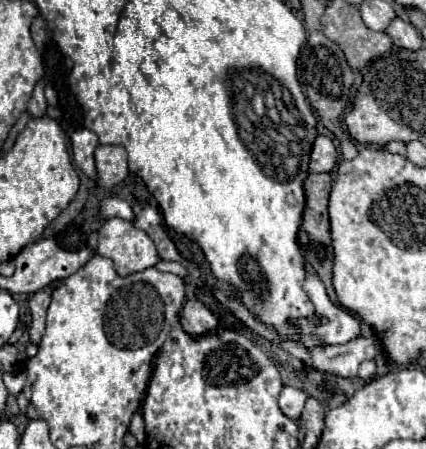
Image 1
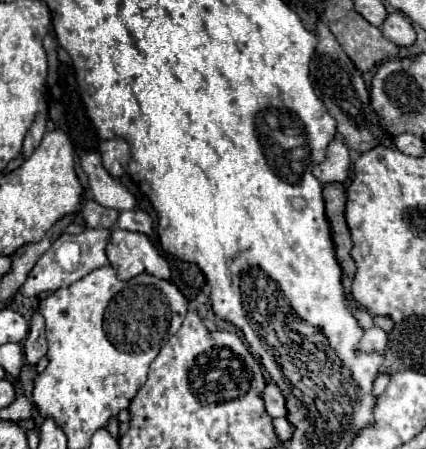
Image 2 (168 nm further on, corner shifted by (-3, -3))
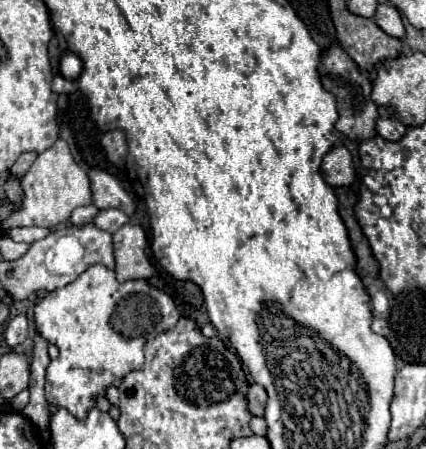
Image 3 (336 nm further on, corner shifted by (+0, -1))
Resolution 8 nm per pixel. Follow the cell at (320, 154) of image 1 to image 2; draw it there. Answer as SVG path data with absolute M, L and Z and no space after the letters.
M334 139L326 149L326 159L318 163L312 173L316 175L316 179L320 179L320 183L334 183L334 181L344 183L348 179L348 171L350 171L348 147L340 139Z

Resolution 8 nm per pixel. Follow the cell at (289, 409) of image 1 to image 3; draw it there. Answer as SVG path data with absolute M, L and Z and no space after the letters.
M251 383L249 385L249 393L247 393L247 405L249 405L249 413L251 415L263 415L263 407L265 407L265 399L267 399L267 393L261 385L257 383Z

